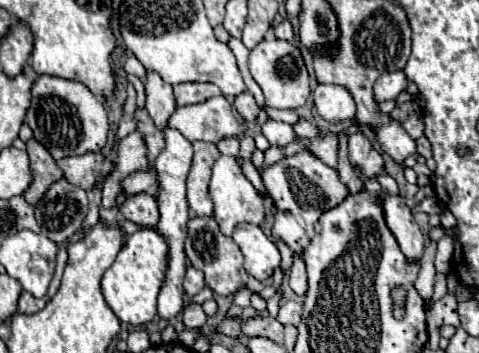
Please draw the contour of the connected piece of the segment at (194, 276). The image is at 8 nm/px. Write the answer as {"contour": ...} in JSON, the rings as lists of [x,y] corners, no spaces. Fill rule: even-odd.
{"contour":[[[188,266],[186,268],[186,278],[184,278],[184,292],[186,292],[186,296],[188,298],[196,296],[204,286],[206,286],[206,282],[204,282],[202,270],[198,270],[194,266]]]}

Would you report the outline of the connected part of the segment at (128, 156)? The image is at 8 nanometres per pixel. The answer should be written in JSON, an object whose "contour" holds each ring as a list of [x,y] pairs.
{"contour":[[[132,132],[118,146],[118,162],[110,172],[110,178],[106,178],[104,182],[102,208],[112,208],[116,194],[122,188],[122,180],[146,166],[148,166],[148,158],[146,158],[146,146],[142,142],[142,136],[138,132]]]}

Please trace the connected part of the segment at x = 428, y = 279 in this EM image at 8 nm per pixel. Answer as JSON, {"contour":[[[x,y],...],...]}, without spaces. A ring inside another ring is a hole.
{"contour":[[[430,240],[428,246],[426,246],[426,254],[422,258],[422,264],[420,264],[420,274],[418,274],[418,280],[416,280],[416,290],[418,294],[424,298],[424,300],[430,300],[432,298],[432,288],[434,288],[434,256],[436,256],[436,240]]]}

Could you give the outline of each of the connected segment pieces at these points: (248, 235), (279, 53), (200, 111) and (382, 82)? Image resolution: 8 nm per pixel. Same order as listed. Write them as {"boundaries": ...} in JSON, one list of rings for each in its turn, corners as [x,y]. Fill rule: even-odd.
{"boundaries":[[[[238,224],[232,238],[244,254],[246,272],[256,280],[268,280],[280,266],[280,252],[266,238],[262,228],[254,224]]],[[[278,38],[262,40],[250,52],[250,74],[256,80],[256,84],[262,88],[262,92],[266,96],[266,106],[270,106],[270,108],[276,108],[276,110],[298,108],[310,96],[308,70],[304,66],[304,60],[302,60],[298,46],[294,46],[290,42],[282,42]]],[[[214,96],[198,106],[182,106],[170,116],[168,126],[180,130],[190,142],[218,142],[222,138],[240,136],[246,126],[240,126],[240,120],[234,118],[232,106],[224,96]]],[[[396,70],[396,72],[388,72],[384,76],[380,76],[374,84],[374,94],[378,98],[378,102],[384,102],[388,98],[396,98],[400,92],[404,92],[408,88],[408,78],[404,74],[404,70]]]]}

